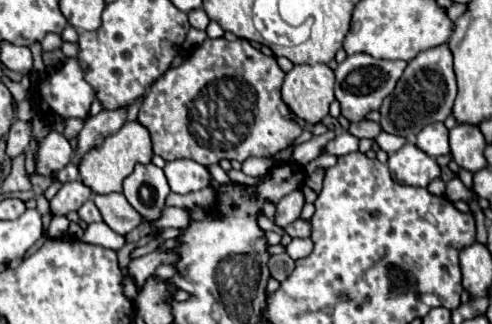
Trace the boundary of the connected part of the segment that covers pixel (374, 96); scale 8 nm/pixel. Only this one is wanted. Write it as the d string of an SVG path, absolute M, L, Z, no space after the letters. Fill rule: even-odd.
M366 53L348 55L336 69L336 101L340 103L342 115L352 121L364 121L366 115L374 109L380 109L382 101L394 91L396 81L400 79L406 63L404 61L388 61L388 59L374 59Z

